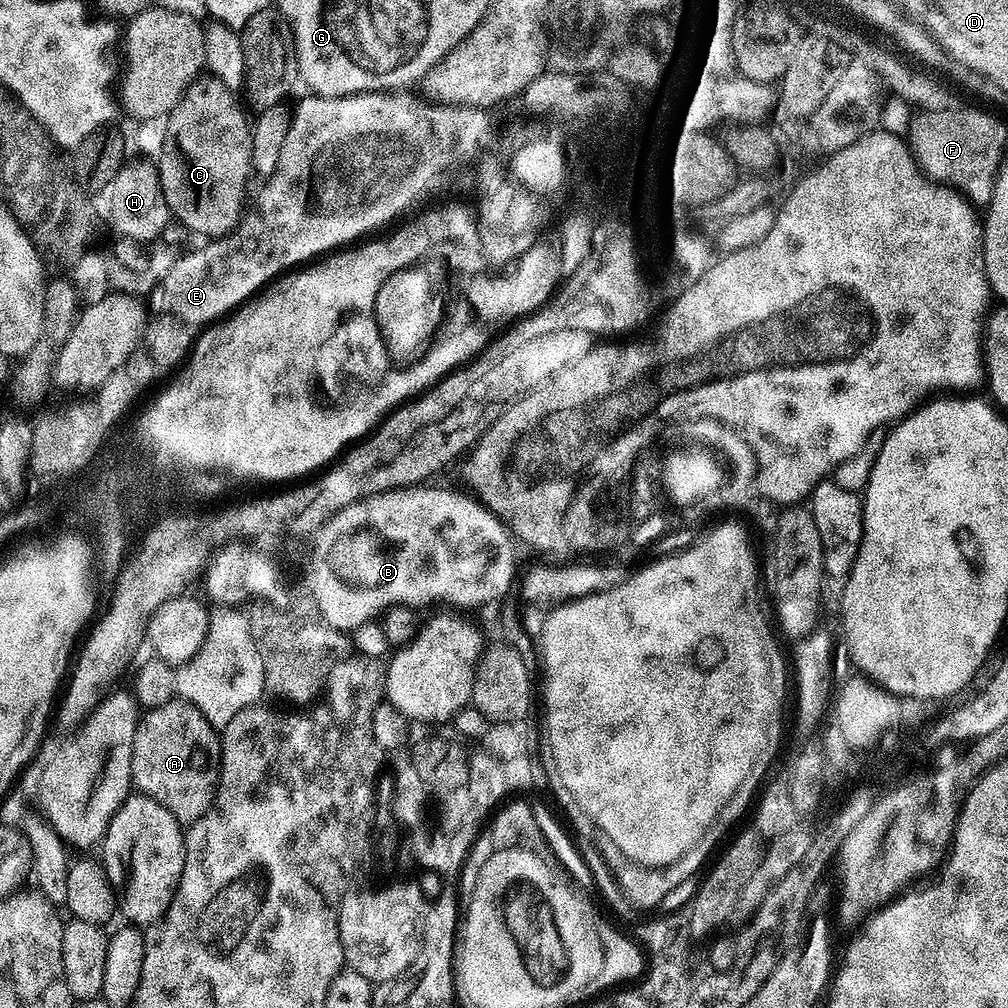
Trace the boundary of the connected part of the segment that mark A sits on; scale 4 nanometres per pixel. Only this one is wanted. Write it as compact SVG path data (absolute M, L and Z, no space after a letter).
M179 698L171 700L164 706L147 709L136 723L132 747L132 783L143 795L170 810L179 824L187 826L206 814L216 796L216 784L220 780L221 751L221 737L213 731L212 724L198 708Z

